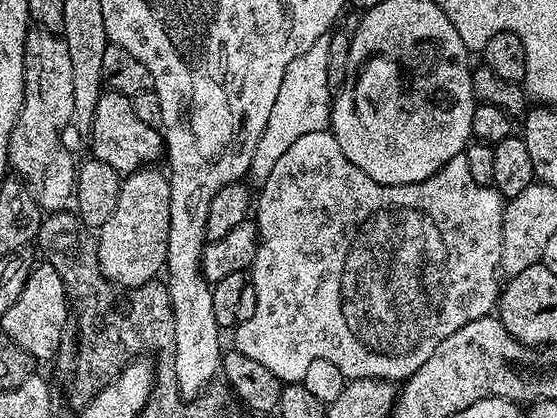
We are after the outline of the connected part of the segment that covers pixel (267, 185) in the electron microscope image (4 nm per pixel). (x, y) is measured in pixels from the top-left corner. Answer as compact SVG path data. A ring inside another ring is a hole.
M328 129L310 131L310 135L302 135L298 139L294 139L294 143L290 143L290 147L286 147L282 159L278 159L278 163L274 163L274 171L270 171L270 175L259 186L259 189L260 197L258 193L254 201L254 224L258 234L258 244L250 270L250 283L254 287L254 295L258 295L258 307L254 307L254 315L250 315L250 319L241 321L235 326L236 345L234 345L234 349L235 352L246 355L250 359L255 359L257 363L262 363L262 367L277 371L283 371L283 369L302 371L306 367L310 367L310 363L314 363L314 359L330 359L330 363L334 363L334 367L338 367L338 371L342 371L345 378L354 381L372 377L376 381L403 383L414 375L414 371L418 371L418 367L422 367L422 363L426 363L426 359L430 359L430 355L434 355L434 347L438 347L438 343L442 343L442 339L446 339L446 335L454 335L454 331L466 327L466 323L474 323L474 319L482 319L489 316L497 308L498 294L502 288L502 281L498 276L498 270L500 267L500 256L502 255L502 235L504 234L502 223L504 222L506 201L492 185L474 183L474 175L470 175L470 166L466 164L466 159L463 155L450 159L437 173L430 175L430 179L422 179L422 183L379 185L374 179L370 179L370 175L366 175L366 171L358 171L358 167L354 167L354 163L350 163L350 159L346 159L346 155L342 155L342 147L338 147L338 139L331 131Z

